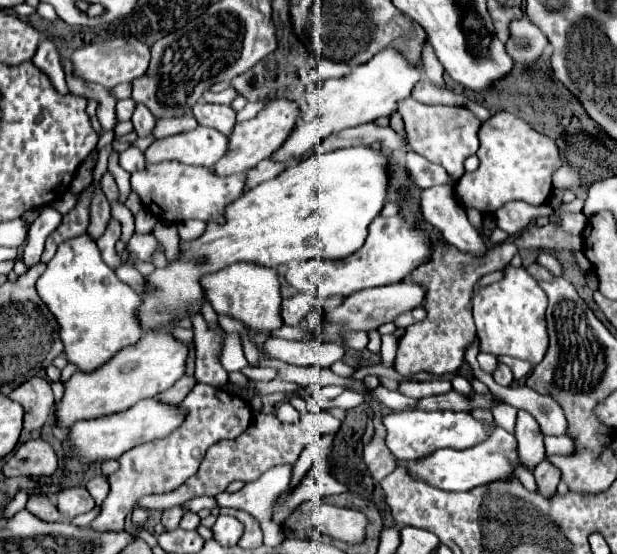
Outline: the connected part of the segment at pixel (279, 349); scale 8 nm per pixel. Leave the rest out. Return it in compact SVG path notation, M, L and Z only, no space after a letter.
M273 338L267 342L265 350L261 350L261 352L271 358L279 358L287 364L295 364L295 366L329 368L335 360L341 360L343 346L321 342L321 340Z

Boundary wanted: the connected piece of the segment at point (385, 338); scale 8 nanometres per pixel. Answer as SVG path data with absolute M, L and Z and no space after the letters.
M386 334L381 336L381 340L380 355L382 364L386 367L393 367L398 339L393 334Z

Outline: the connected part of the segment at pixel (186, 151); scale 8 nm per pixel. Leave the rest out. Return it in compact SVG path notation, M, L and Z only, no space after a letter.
M197 126L195 130L155 140L145 150L145 160L161 162L175 158L183 164L209 168L225 154L225 150L227 150L227 136L223 136L215 128Z

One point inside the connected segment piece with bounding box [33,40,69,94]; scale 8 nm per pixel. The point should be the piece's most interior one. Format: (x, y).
(47, 60)

